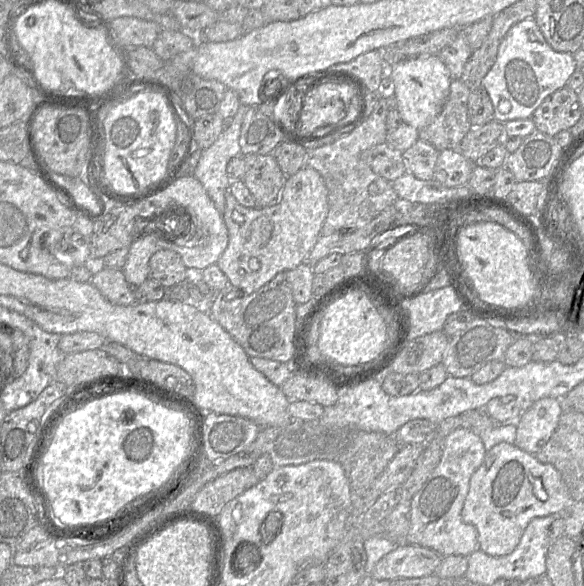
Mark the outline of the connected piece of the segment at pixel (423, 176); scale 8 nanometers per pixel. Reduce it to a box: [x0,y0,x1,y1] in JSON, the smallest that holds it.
[402,138,439,181]

